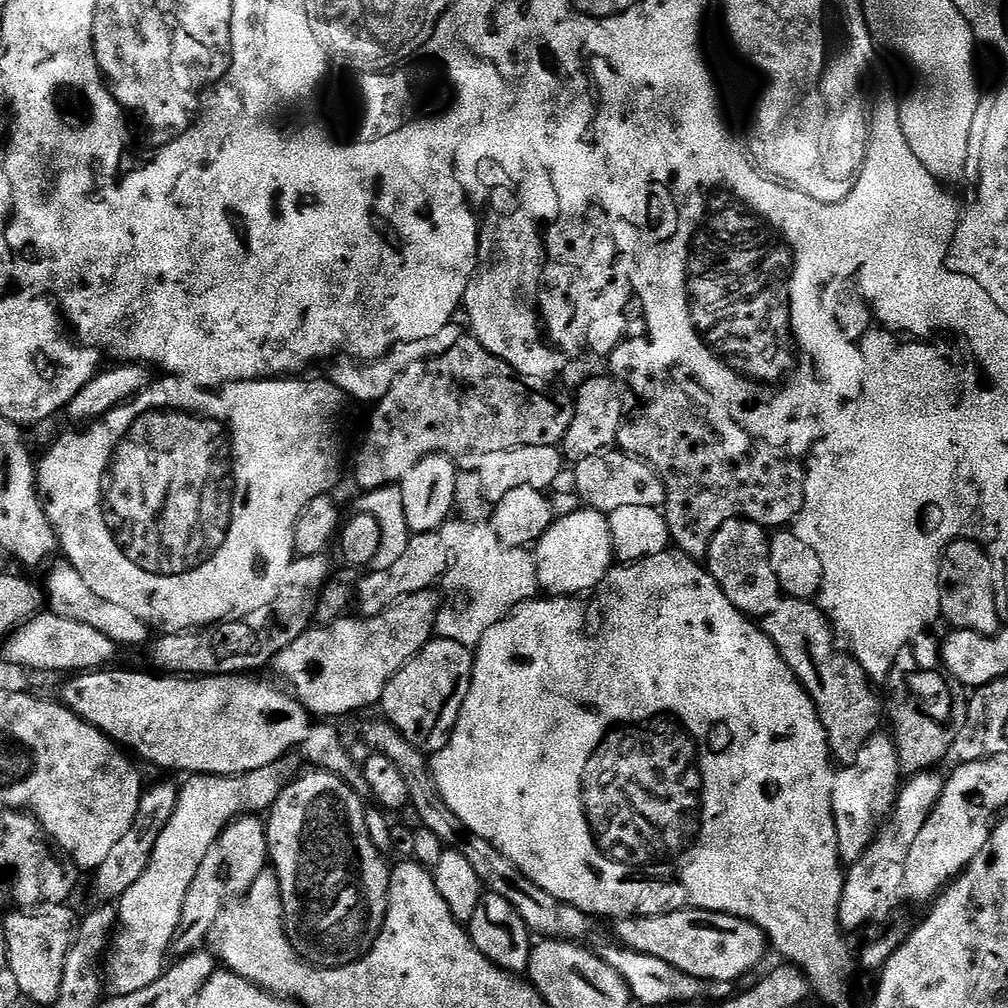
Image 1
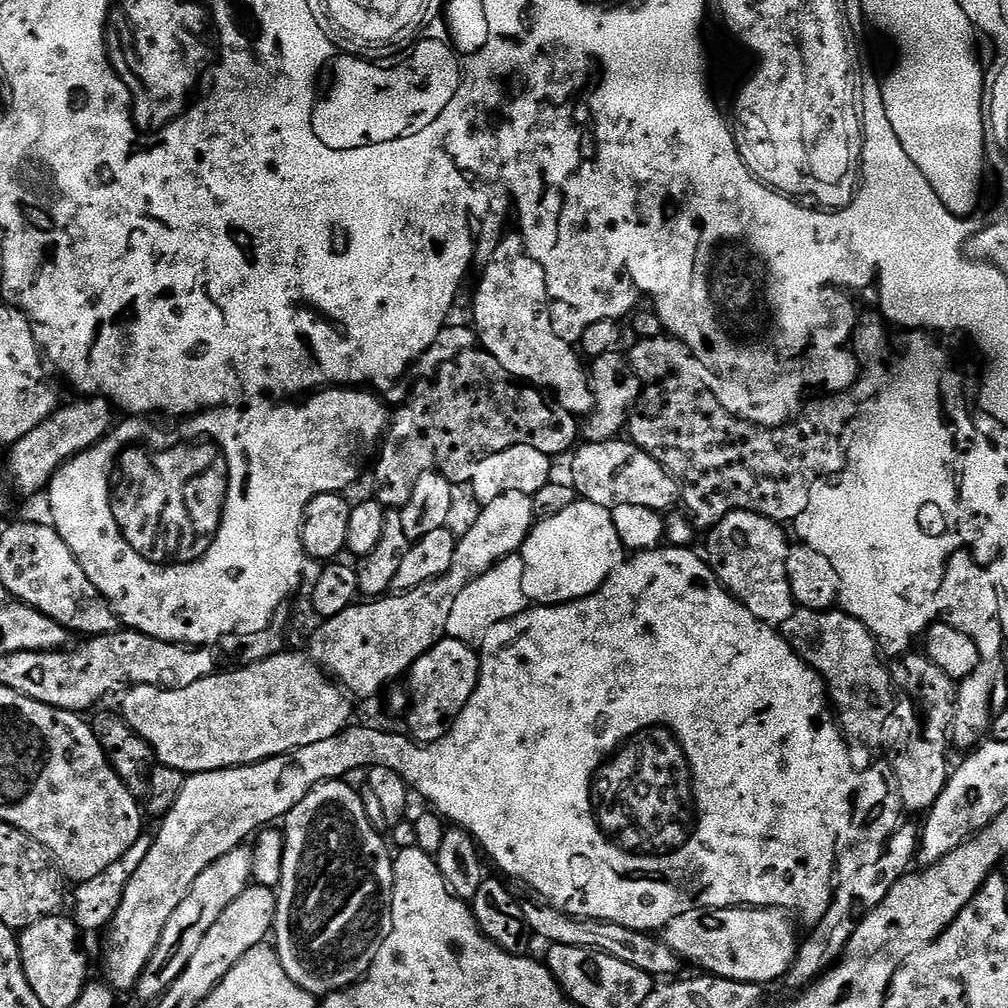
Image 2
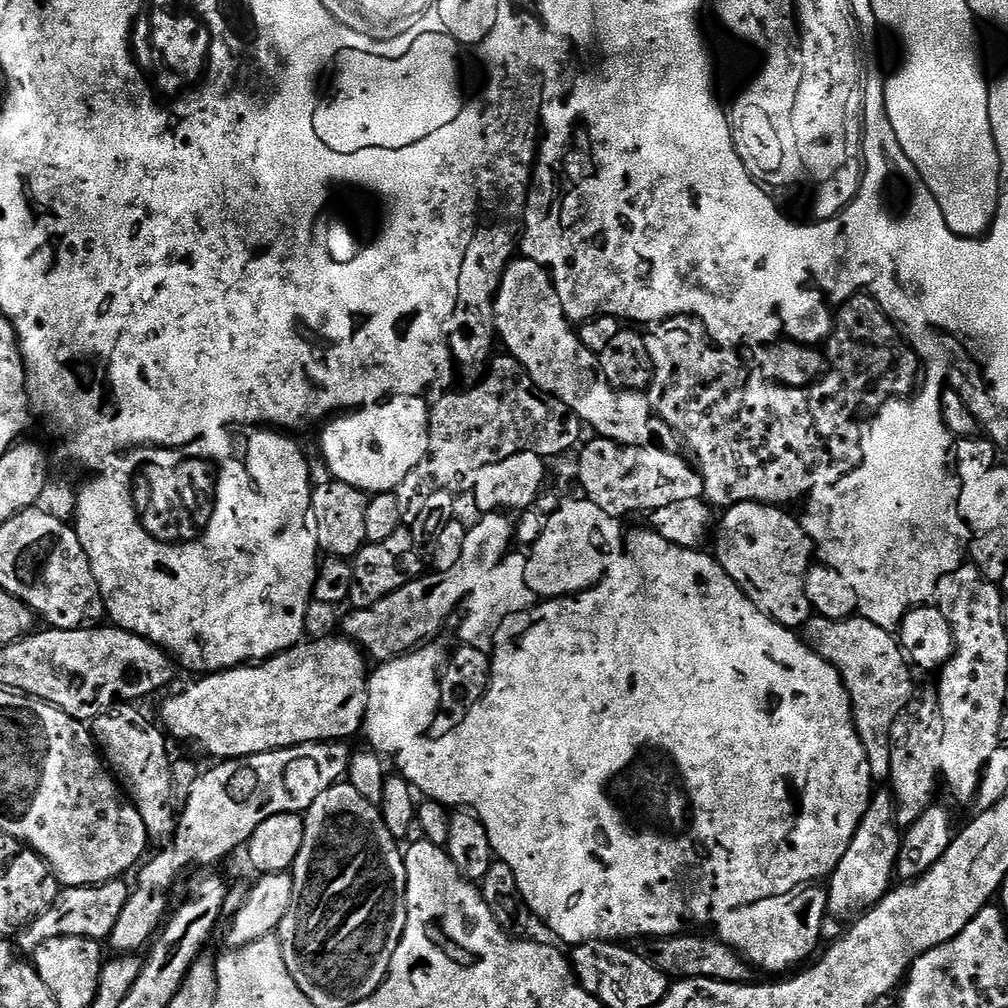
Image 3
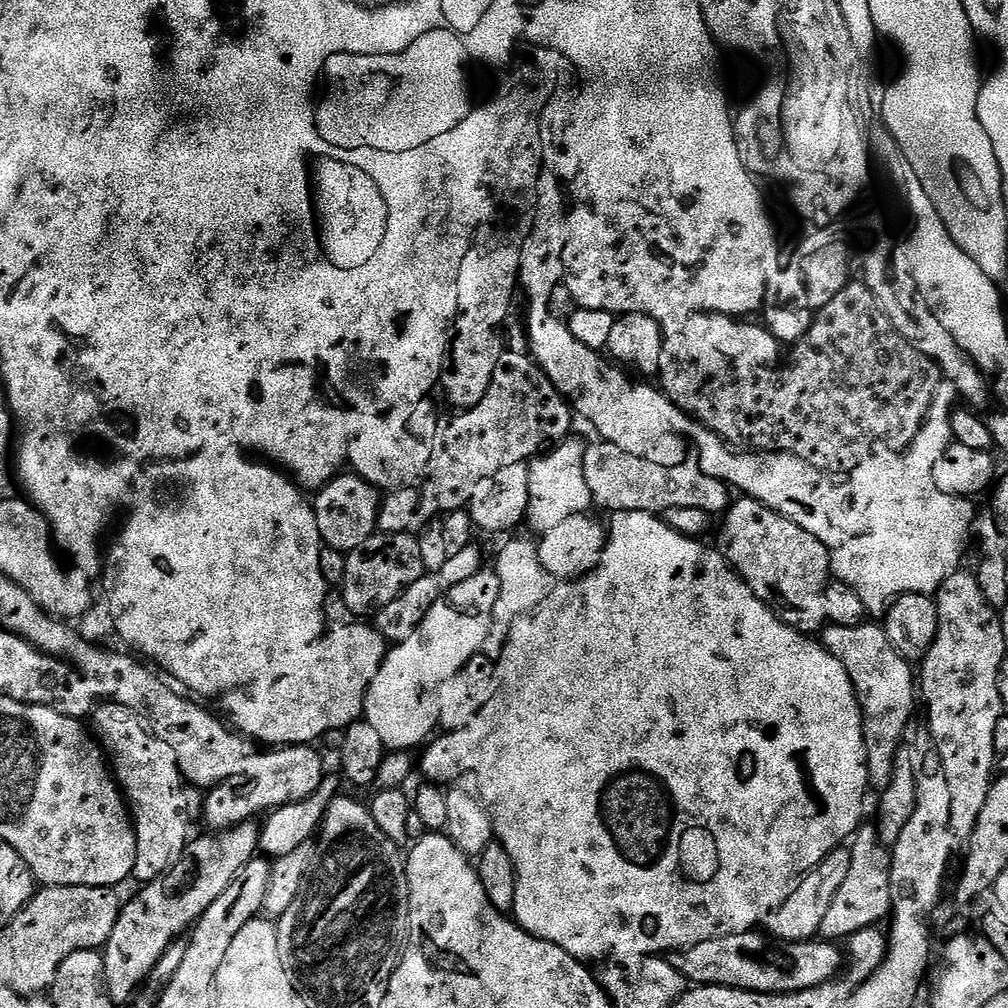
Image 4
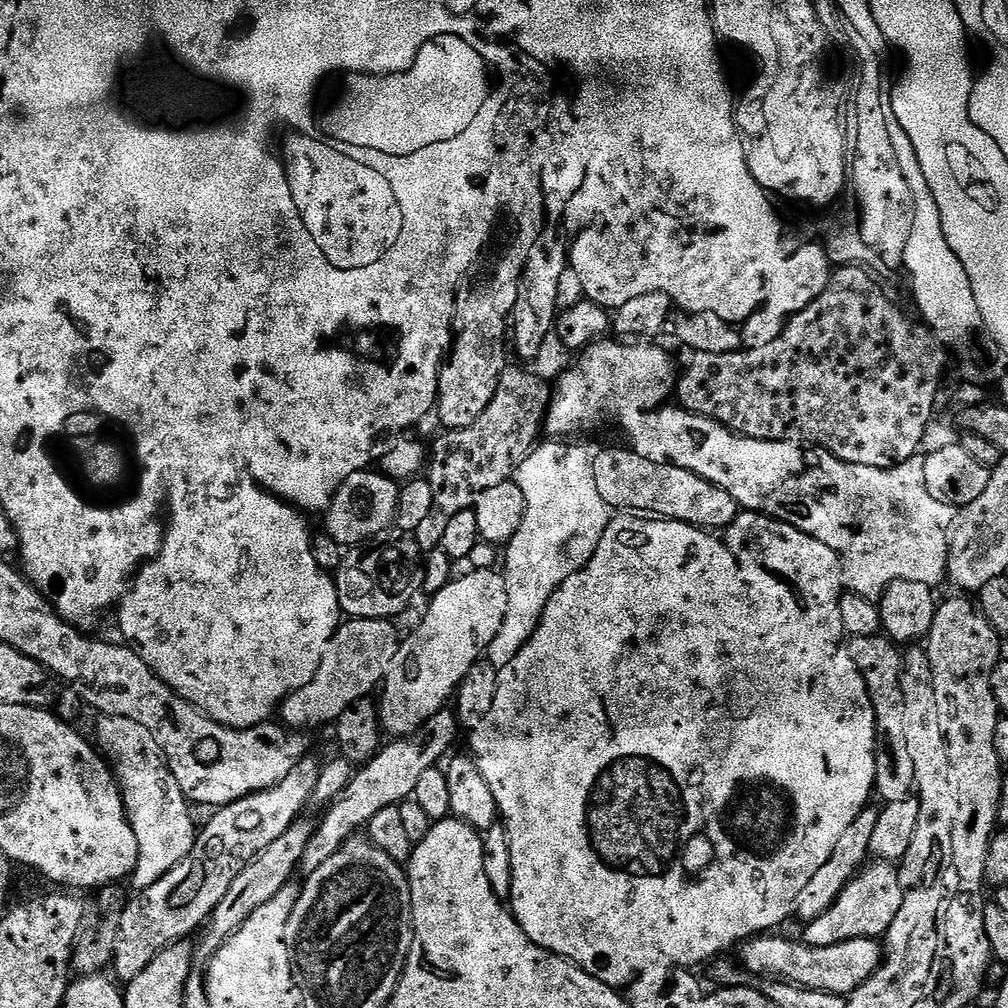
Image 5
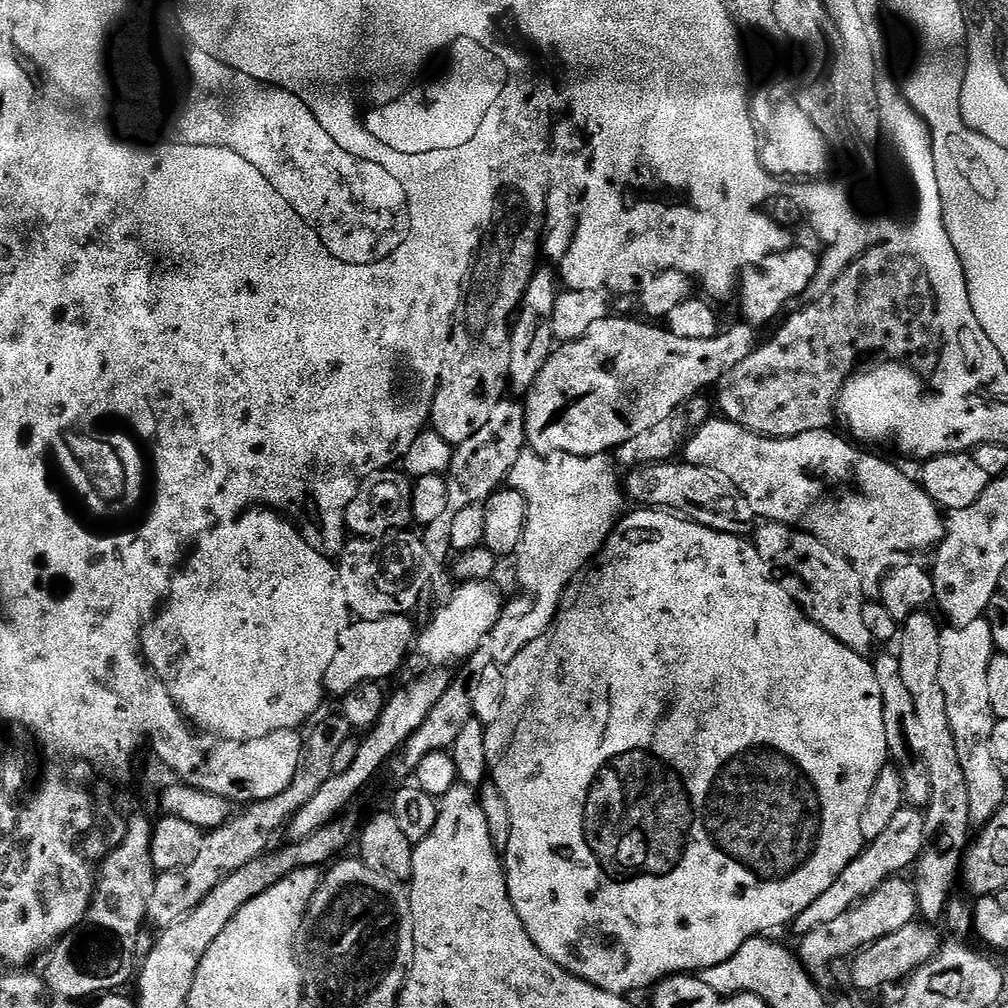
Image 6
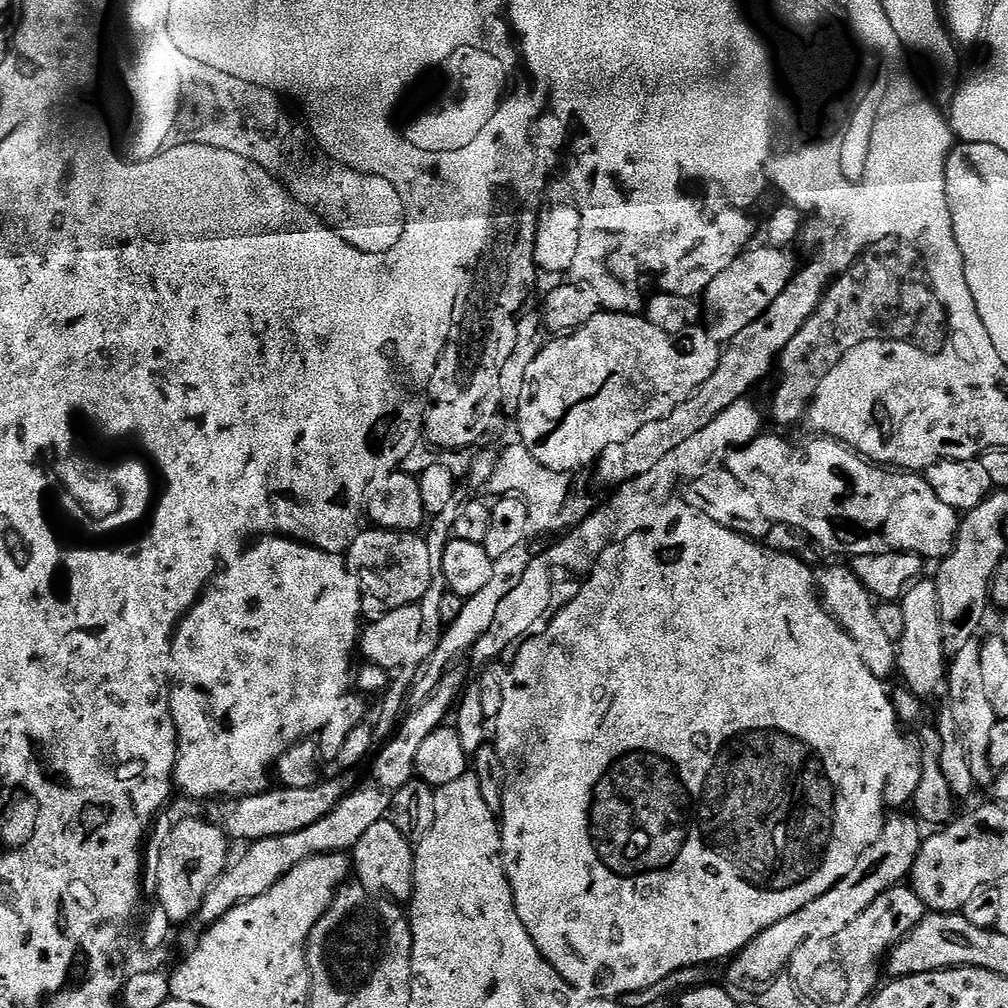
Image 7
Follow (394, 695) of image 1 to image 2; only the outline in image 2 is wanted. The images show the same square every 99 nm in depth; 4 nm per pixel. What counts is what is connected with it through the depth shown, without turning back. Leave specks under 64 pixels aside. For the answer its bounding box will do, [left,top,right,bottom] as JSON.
[407,638,480,744]

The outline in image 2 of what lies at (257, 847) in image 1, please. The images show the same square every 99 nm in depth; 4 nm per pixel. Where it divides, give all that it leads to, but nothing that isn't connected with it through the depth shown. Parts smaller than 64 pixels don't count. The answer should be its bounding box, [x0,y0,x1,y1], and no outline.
[134,846,253,1002]

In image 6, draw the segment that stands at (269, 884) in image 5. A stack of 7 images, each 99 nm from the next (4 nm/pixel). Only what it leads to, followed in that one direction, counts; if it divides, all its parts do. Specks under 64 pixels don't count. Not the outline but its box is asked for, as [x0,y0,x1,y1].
[286,670,453,842]

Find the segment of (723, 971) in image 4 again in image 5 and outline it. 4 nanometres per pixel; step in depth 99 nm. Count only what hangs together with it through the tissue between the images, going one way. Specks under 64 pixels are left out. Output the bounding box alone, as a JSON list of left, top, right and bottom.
[739,934,884,998]

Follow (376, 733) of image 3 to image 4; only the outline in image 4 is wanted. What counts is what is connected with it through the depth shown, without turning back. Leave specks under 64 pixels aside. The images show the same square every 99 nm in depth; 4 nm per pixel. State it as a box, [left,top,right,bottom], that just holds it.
[363,568,500,750]

